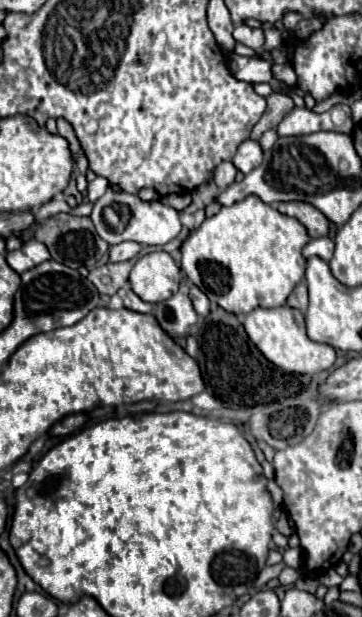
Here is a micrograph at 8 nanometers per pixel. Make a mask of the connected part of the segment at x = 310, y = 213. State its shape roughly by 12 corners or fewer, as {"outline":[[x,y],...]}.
{"outline":[[279,202],[281,214],[297,218],[311,238],[329,232],[325,214],[307,202]]}

